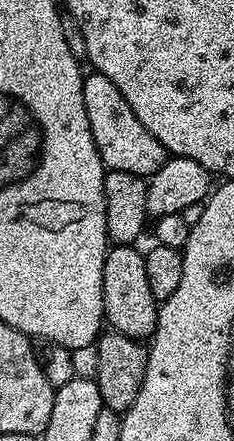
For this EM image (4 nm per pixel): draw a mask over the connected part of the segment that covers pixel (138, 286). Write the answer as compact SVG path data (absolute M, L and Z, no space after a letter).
M112 245L103 265L103 316L112 331L127 337L147 340L154 335L159 324L160 303L149 292L149 280L145 276L144 251L134 245Z

